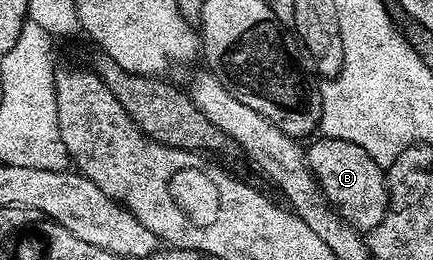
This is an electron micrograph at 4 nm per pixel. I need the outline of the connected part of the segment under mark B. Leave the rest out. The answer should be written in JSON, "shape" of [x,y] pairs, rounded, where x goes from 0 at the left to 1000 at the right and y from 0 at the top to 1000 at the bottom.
{"shape":[[[741,527],[718,565],[709,565],[711,642],[739,715],[741,742],[758,765],[764,804],[774,808],[797,854],[834,892],[855,892],[887,838],[896,812],[896,692],[891,654],[866,623],[836,569],[815,546],[778,531]]]}

